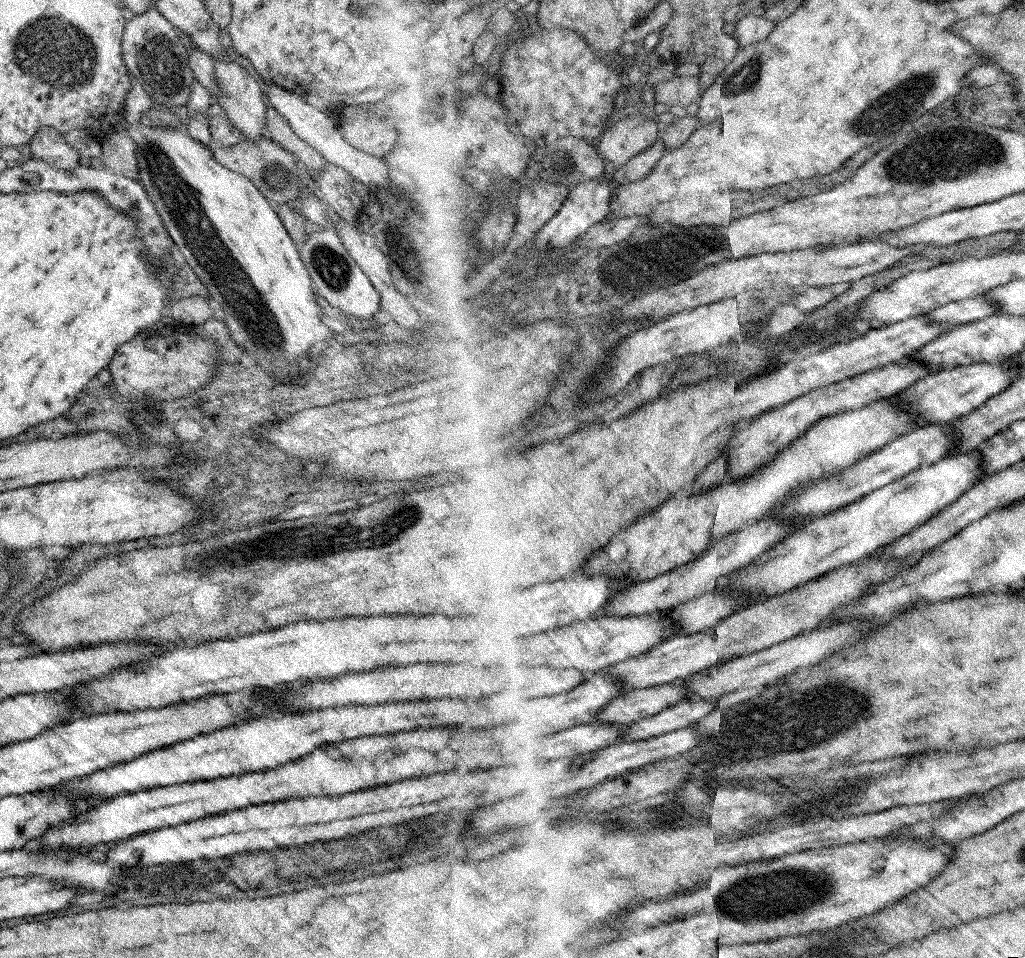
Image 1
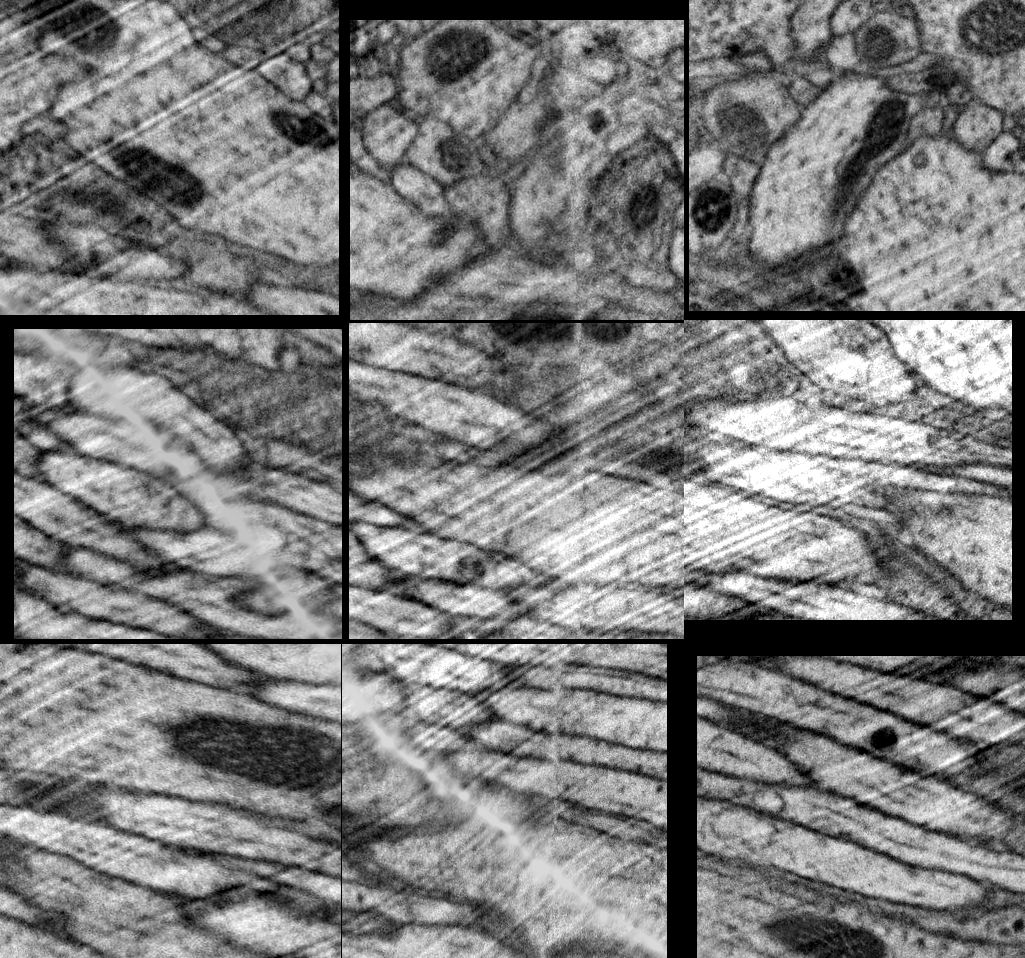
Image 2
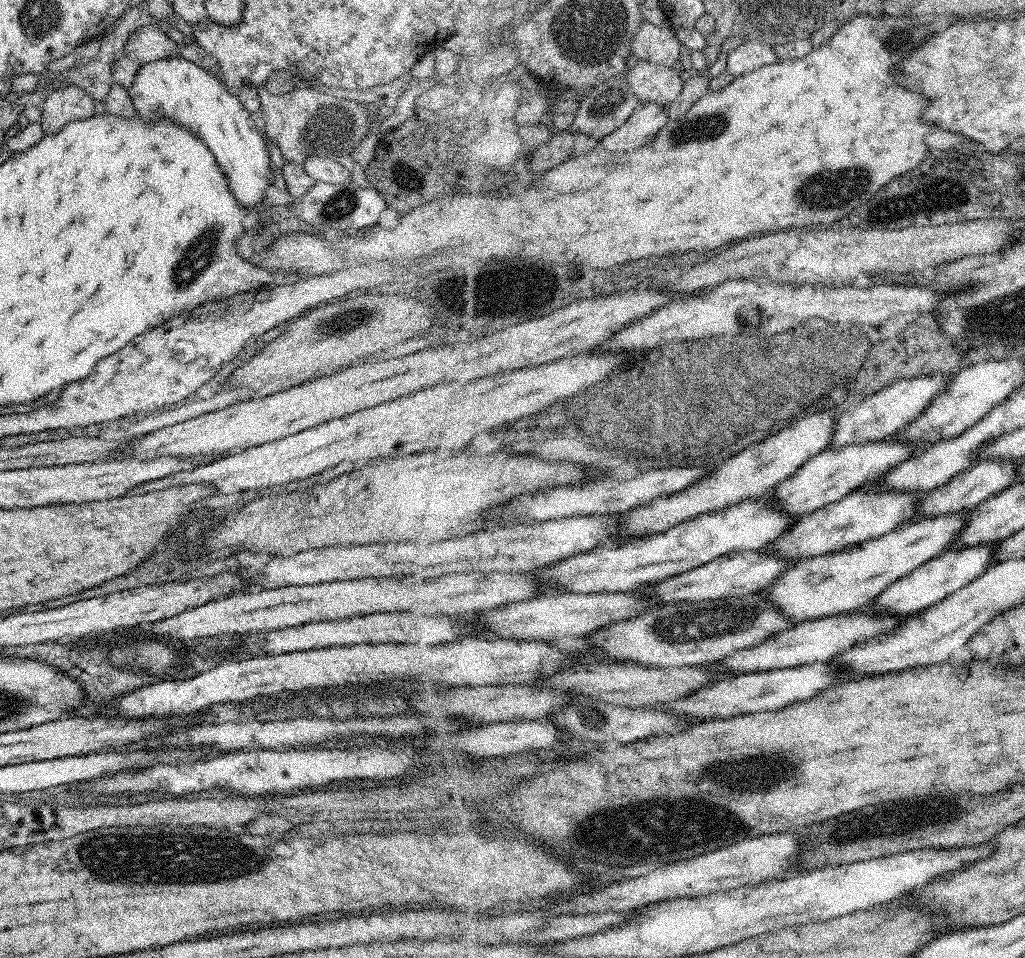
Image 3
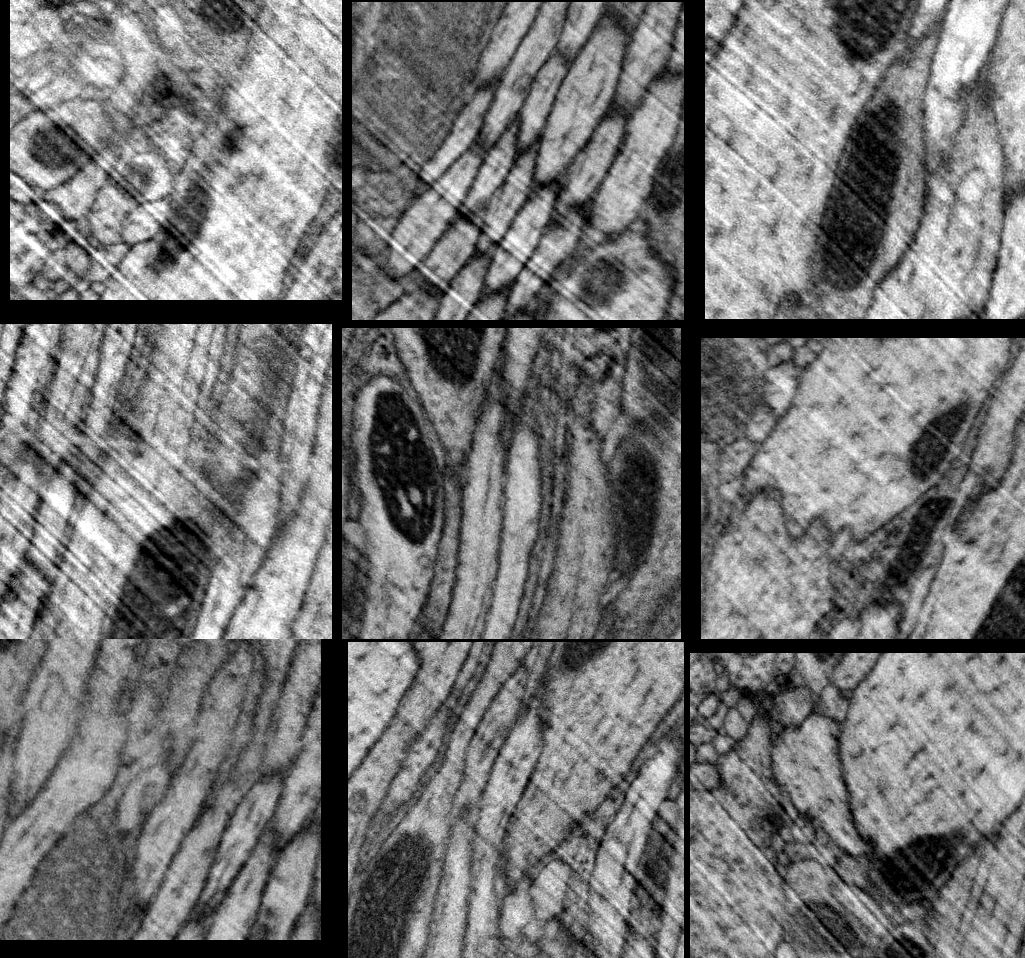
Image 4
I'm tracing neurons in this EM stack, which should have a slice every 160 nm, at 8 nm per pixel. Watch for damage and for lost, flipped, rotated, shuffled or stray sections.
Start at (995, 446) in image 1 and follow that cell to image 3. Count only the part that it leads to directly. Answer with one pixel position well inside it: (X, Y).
(955, 569)

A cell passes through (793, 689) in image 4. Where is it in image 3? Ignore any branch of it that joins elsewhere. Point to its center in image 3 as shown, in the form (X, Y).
(149, 43)

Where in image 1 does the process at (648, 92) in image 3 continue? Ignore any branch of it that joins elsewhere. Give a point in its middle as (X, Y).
(629, 137)

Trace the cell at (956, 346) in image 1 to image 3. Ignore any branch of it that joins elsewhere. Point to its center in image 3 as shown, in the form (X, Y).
(834, 474)

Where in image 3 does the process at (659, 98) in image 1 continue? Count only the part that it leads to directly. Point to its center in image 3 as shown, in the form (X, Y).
(652, 44)

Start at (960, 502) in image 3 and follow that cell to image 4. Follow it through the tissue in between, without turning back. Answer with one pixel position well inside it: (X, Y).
(503, 208)

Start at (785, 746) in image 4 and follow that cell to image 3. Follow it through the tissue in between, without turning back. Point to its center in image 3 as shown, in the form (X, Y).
(176, 88)

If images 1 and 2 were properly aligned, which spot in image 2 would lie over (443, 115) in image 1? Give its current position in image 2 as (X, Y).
(572, 116)

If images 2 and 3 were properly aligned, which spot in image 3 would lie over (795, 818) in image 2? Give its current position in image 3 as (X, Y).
(193, 752)

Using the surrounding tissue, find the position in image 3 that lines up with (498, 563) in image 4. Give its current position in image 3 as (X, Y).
(221, 736)

